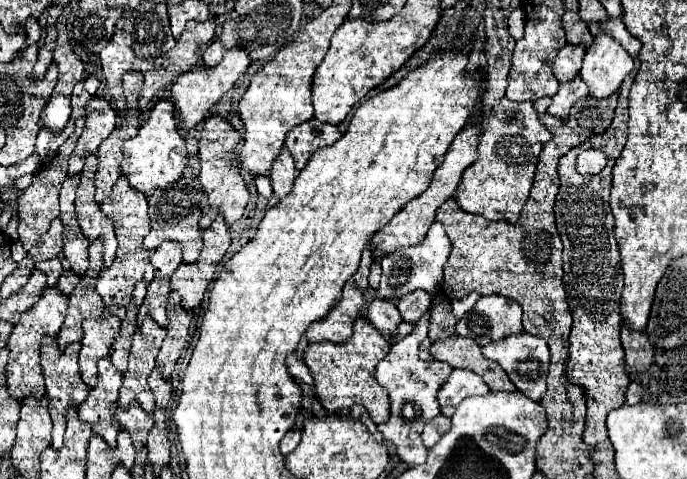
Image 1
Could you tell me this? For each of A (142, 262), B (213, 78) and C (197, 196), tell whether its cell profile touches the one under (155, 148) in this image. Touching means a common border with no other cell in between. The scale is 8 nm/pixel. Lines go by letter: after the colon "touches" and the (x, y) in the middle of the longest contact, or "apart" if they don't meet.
A: touches (132, 186)
B: touches (175, 111)
C: touches (165, 186)

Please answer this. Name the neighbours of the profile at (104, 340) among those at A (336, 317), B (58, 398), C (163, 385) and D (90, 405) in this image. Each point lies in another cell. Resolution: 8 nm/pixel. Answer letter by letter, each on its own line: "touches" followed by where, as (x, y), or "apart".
A: apart
B: touches (79, 369)
C: apart
D: touches (96, 369)

